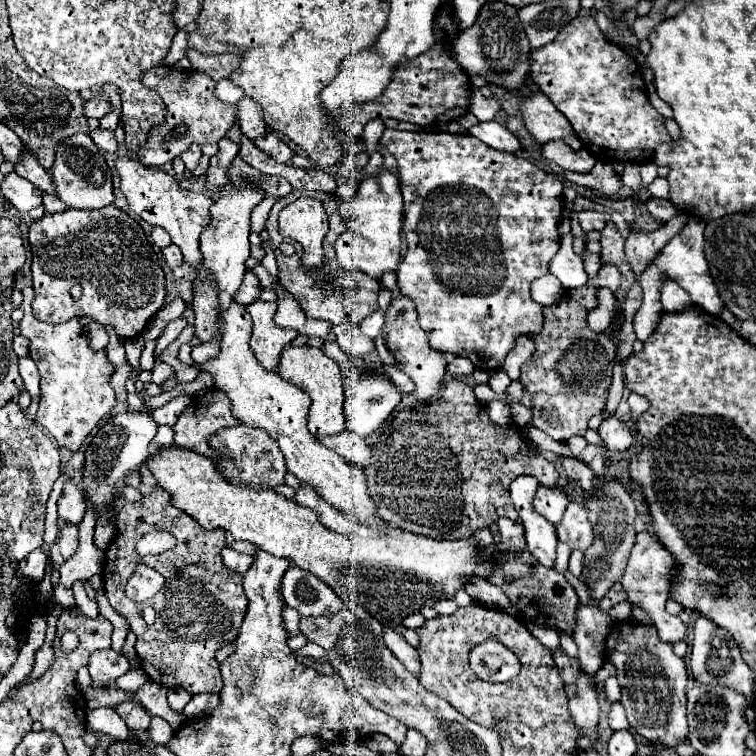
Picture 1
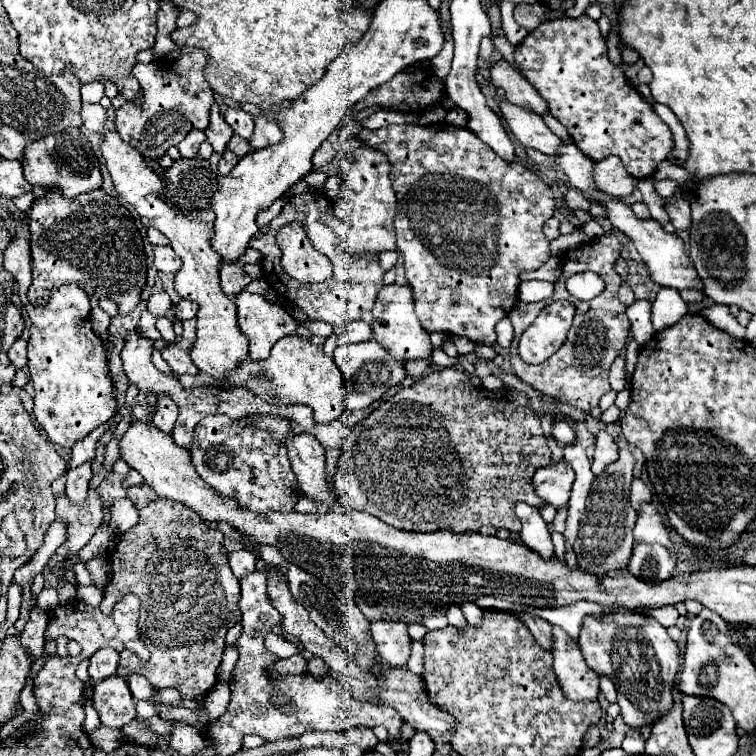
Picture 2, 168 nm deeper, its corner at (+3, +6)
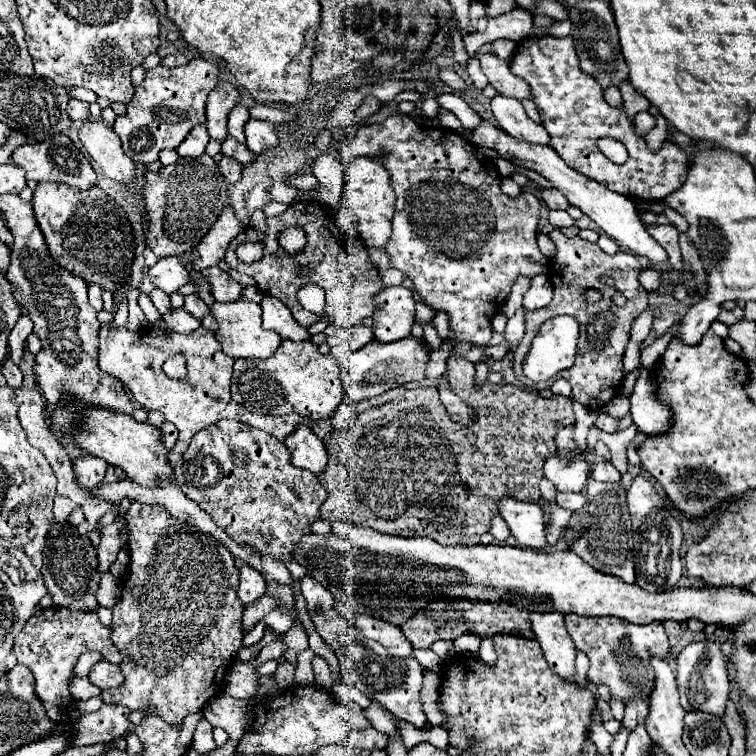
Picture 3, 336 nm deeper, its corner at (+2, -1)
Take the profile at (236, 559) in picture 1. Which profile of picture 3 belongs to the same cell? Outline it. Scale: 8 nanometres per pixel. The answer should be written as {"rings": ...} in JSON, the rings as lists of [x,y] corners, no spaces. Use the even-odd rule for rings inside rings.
{"rings":[[[243,566],[239,570],[239,588],[237,588],[237,598],[249,606],[253,604],[255,600],[259,600],[265,592],[267,592],[267,584],[265,584],[265,578],[255,570],[255,568],[249,568],[249,566]]]}

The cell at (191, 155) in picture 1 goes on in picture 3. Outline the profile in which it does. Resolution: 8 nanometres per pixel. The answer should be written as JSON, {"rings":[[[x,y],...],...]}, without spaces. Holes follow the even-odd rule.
{"rings":[[[199,124],[197,128],[193,128],[193,132],[189,132],[189,136],[183,140],[183,144],[177,148],[177,154],[183,158],[197,158],[205,152],[205,146],[209,142],[209,132],[205,128],[205,124]]]}

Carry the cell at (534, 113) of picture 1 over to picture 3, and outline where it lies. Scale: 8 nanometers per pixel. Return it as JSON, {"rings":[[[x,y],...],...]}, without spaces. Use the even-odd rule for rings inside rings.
{"rings":[[[485,52],[479,54],[481,60],[481,70],[487,76],[489,84],[495,86],[495,90],[503,96],[511,96],[517,100],[523,98],[531,98],[531,90],[527,86],[525,80],[517,78],[511,70],[509,70],[509,62],[501,60],[499,56],[495,56],[493,52]]]}

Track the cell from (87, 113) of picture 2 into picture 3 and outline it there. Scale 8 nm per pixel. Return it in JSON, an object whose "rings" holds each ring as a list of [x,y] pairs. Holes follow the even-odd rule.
{"rings":[[[71,98],[69,104],[67,104],[67,112],[73,120],[79,120],[79,122],[87,122],[91,120],[91,114],[89,114],[89,104],[87,102],[81,102],[81,100],[75,100]]]}

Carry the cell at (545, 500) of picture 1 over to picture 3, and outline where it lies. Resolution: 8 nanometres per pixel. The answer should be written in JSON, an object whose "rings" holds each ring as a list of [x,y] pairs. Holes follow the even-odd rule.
{"rings":[[[557,452],[545,462],[545,478],[551,480],[559,492],[581,492],[589,478],[589,462],[583,452]]]}

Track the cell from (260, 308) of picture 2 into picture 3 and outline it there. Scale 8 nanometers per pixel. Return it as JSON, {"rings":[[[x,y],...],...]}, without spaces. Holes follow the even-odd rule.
{"rings":[[[247,300],[235,302],[213,302],[211,314],[215,316],[219,328],[215,332],[217,342],[221,344],[223,352],[233,358],[269,358],[281,344],[281,336],[261,326],[261,306]]]}

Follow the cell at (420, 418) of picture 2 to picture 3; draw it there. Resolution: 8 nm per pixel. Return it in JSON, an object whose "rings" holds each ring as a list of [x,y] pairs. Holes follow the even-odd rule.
{"rings":[[[451,354],[447,364],[453,392],[463,402],[471,404],[477,414],[477,422],[469,428],[453,422],[439,400],[437,388],[421,386],[405,390],[401,400],[361,412],[351,420],[347,430],[329,432],[325,438],[329,462],[321,476],[321,482],[329,492],[329,498],[321,506],[323,520],[343,520],[347,524],[365,526],[391,536],[425,536],[445,546],[475,546],[479,544],[481,534],[489,532],[491,520],[497,516],[497,502],[505,492],[513,492],[513,496],[523,502],[539,502],[543,464],[557,452],[555,436],[559,422],[575,422],[571,400],[563,396],[541,398],[537,390],[527,390],[507,382],[491,384],[485,380],[481,388],[473,388],[475,384],[471,378],[459,386],[453,384],[455,372],[465,372],[465,366],[471,366],[469,372],[473,372],[473,364],[457,354]],[[413,410],[421,410],[421,418],[401,418],[401,424],[395,424],[403,412]]]}

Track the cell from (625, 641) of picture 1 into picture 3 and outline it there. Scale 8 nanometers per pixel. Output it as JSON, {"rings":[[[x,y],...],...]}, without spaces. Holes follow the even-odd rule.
{"rings":[[[565,614],[565,628],[575,642],[575,648],[587,654],[591,662],[587,678],[593,684],[605,684],[611,694],[623,702],[627,702],[631,696],[649,698],[649,692],[653,690],[653,668],[649,660],[651,656],[661,660],[667,660],[669,656],[669,640],[661,622],[637,626],[619,618],[587,618]]]}

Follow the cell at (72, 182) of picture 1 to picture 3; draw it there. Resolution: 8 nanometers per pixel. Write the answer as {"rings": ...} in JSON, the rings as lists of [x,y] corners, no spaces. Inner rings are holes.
{"rings":[[[55,136],[53,140],[45,140],[45,142],[35,142],[35,144],[25,144],[13,150],[11,160],[21,166],[25,170],[27,180],[35,180],[35,182],[65,182],[69,186],[75,188],[89,188],[95,184],[97,174],[91,168],[89,160],[81,154],[81,150],[65,136]]]}

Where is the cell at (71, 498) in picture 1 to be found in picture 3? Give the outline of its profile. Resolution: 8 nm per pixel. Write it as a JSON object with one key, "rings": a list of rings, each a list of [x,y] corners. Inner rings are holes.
{"rings":[[[79,456],[73,462],[73,470],[75,470],[77,484],[81,488],[95,488],[103,482],[107,464],[105,464],[105,460],[95,458],[95,456]]]}

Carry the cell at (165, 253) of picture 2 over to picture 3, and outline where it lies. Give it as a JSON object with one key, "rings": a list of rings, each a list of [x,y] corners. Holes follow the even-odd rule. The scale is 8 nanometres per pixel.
{"rings":[[[179,256],[161,258],[153,268],[149,268],[147,274],[149,274],[149,280],[153,282],[153,286],[161,288],[167,294],[177,292],[181,286],[185,286],[189,282],[189,272],[181,264]]]}

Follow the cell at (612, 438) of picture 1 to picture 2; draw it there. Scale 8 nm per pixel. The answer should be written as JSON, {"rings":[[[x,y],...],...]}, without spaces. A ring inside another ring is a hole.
{"rings":[[[604,429],[598,431],[598,435],[596,435],[596,451],[594,451],[594,459],[592,459],[592,473],[598,475],[610,463],[614,463],[616,459],[618,459],[618,443],[616,443],[616,439]]]}

